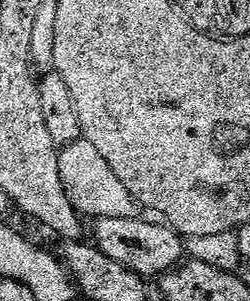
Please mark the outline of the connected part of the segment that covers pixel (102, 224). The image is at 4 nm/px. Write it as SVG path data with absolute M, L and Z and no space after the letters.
M129 214L123 218L96 217L97 240L95 239L95 246L103 254L107 254L107 258L115 258L115 262L119 262L119 266L127 266L127 270L146 278L152 278L152 276L160 278L186 259L186 241L181 233L156 219L153 219L154 221L132 220L133 218Z

